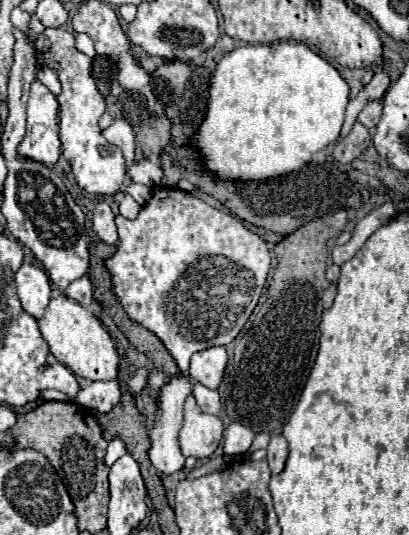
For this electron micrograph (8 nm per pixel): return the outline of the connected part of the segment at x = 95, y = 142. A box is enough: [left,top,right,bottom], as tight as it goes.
[30,29,126,195]

